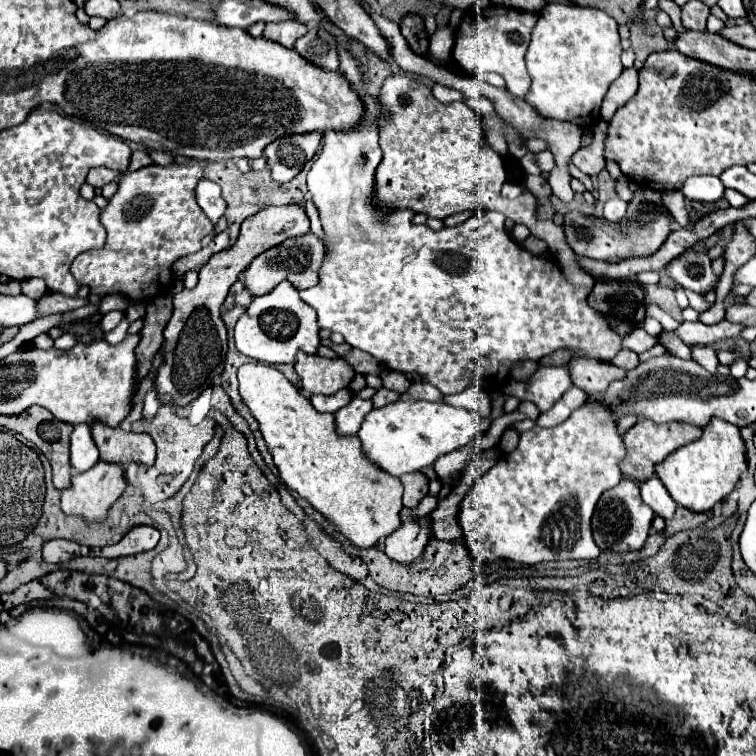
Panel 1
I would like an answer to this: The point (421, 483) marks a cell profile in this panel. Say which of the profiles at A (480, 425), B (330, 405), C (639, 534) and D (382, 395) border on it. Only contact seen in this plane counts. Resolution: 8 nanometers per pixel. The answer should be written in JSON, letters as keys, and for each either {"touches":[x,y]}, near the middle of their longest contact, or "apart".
{"A":{"touches":[410,473]},"B":"apart","C":"apart","D":"apart"}

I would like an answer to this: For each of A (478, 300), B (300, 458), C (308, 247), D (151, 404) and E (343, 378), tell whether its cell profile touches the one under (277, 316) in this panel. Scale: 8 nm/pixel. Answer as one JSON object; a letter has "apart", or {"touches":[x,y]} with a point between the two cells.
{"A":{"touches":[311,308]},"B":{"touches":[262,362]},"C":{"touches":[276,286]},"D":"apart","E":{"touches":[303,352]}}

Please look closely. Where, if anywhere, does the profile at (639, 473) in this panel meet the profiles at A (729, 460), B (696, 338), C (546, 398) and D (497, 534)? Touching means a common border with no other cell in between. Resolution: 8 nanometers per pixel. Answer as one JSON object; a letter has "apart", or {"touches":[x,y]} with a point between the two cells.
{"A":{"touches":[677,448]},"B":"apart","C":"apart","D":{"touches":[624,455]}}

